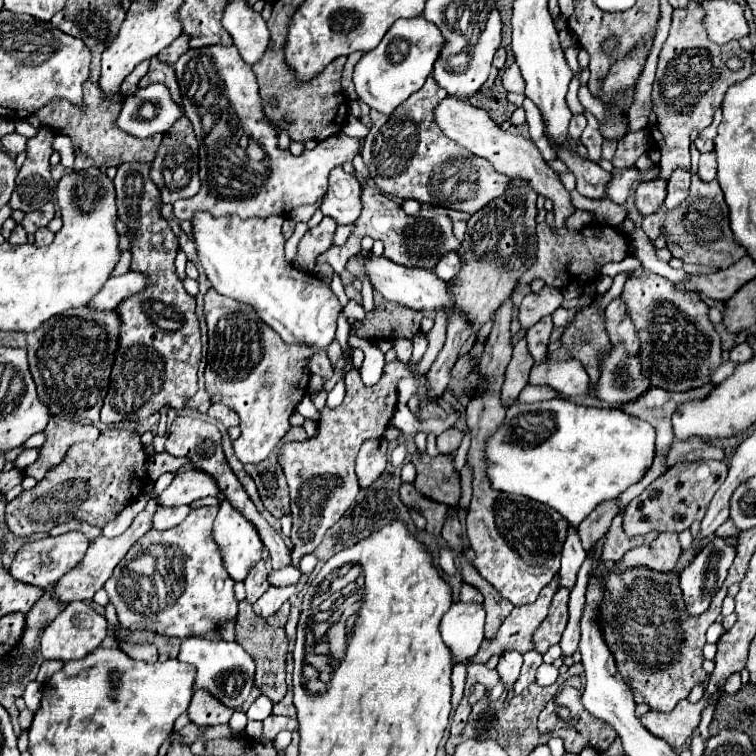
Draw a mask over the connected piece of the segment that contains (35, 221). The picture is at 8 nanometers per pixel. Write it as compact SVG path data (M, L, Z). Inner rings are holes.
M45 203L39 211L27 213L25 219L21 221L21 225L23 225L23 229L25 229L29 235L33 235L39 227L45 227L45 225L53 219L53 215L55 215L55 207L53 207L53 203Z

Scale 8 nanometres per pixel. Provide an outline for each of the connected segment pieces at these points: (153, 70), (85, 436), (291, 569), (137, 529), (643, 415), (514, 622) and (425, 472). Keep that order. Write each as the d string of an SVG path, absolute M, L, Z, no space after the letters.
M157 57L151 59L151 65L149 65L149 71L147 75L139 81L139 87L147 87L151 83L163 83L169 87L171 91L171 97L175 99L175 103L181 103L181 91L179 91L179 83L177 83L177 77L175 77L175 69L163 61L159 61Z
M51 417L43 433L45 443L43 447L39 447L39 459L25 469L25 475L35 477L37 481L45 475L45 471L49 471L49 467L55 467L65 457L69 445L77 441L97 441L101 429L91 423L77 423Z
M294 566L285 567L281 571L271 571L269 573L269 583L276 587L295 585L301 577L300 570Z
M151 489L149 491L149 501L147 501L147 507L133 519L133 523L131 523L131 527L125 531L125 533L121 533L119 537L113 537L113 539L107 539L107 537L97 537L91 545L89 545L89 551L87 551L87 555L85 555L85 559L77 565L77 567L73 567L73 571L69 571L67 575L63 575L59 581L57 581L57 585L55 585L55 599L61 599L61 601L65 601L65 603L71 603L71 601L83 601L83 599L93 599L93 595L103 587L103 583L111 577L111 573L113 573L113 569L117 567L117 563L127 555L127 551L135 545L135 541L139 539L139 537L143 537L149 529L151 529L151 525L153 525L153 515L155 515L155 511L159 509L159 501L157 501L157 495L155 495L155 491Z
M649 387L649 389L641 395L641 397L637 397L637 399L633 399L633 401L629 401L629 403L623 403L623 405L621 405L621 409L623 409L625 413L635 415L635 417L639 417L639 419L643 419L643 421L651 423L651 425L655 427L656 437L655 457L651 468L641 481L629 487L617 498L617 505L619 508L625 508L630 501L639 496L645 488L647 488L657 477L665 472L665 457L674 438L673 429L671 428L671 415L675 413L677 405L681 405L681 403L689 401L691 397L693 397L693 393L691 393L691 391L687 391L687 393L669 393L669 391L659 389L659 387Z
M555 575L551 579L551 583L543 587L543 591L539 593L535 603L515 607L499 625L495 637L483 639L477 655L473 655L469 659L469 665L487 663L487 659L491 659L493 655L503 655L505 651L511 651L511 649L517 649L521 653L531 651L533 649L531 633L547 617L551 599L557 593L557 589L559 589L559 575Z
M415 451L411 455L411 463L417 467L415 487L423 495L447 505L459 503L461 477L455 471L453 457L447 455L429 457L425 451Z

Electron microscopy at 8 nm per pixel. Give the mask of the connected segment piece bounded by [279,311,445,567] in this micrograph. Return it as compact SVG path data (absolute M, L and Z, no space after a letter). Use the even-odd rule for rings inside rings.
M442 311L436 313L435 325L427 333L429 347L423 355L423 359L417 365L405 365L399 359L385 365L383 377L377 385L363 385L361 375L357 369L353 369L345 377L347 393L339 407L323 407L319 417L319 429L315 437L305 439L301 443L285 443L279 451L281 467L285 471L289 493L291 493L291 517L293 517L293 529L291 529L291 541L293 541L293 565L299 567L299 561L303 555L311 553L323 539L323 533L337 523L337 519L351 507L355 501L355 495L359 491L357 475L355 475L355 459L357 451L361 449L363 441L367 439L379 439L397 407L397 383L405 377L415 377L419 373L427 373L433 361L437 359L439 351L445 343L445 314Z

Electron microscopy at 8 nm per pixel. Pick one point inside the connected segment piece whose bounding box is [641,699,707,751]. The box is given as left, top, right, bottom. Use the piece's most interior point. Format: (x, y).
(676, 727)

